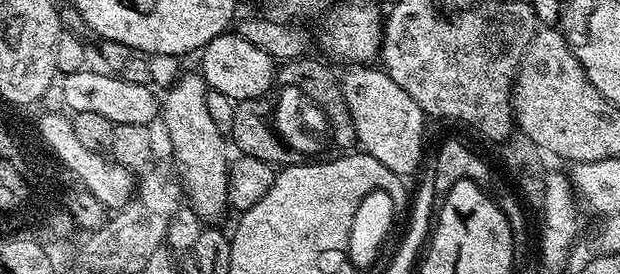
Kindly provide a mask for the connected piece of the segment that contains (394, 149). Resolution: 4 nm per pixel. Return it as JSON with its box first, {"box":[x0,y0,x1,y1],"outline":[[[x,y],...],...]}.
{"box":[342,64,425,176],"outline":[[[355,64],[342,71],[343,95],[353,116],[355,141],[362,153],[381,160],[385,168],[400,176],[413,175],[420,169],[425,155],[423,148],[423,122],[425,115],[417,100],[395,83],[386,70],[375,64]]]}

